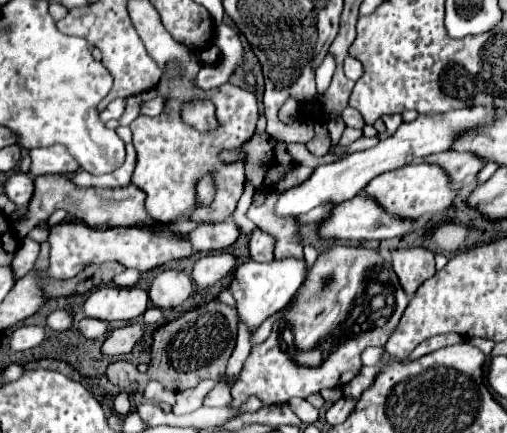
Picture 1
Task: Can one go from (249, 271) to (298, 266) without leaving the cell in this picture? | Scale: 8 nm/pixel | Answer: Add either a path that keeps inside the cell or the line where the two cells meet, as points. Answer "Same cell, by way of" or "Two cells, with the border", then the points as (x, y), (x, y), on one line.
Same cell, by way of (273, 271)

